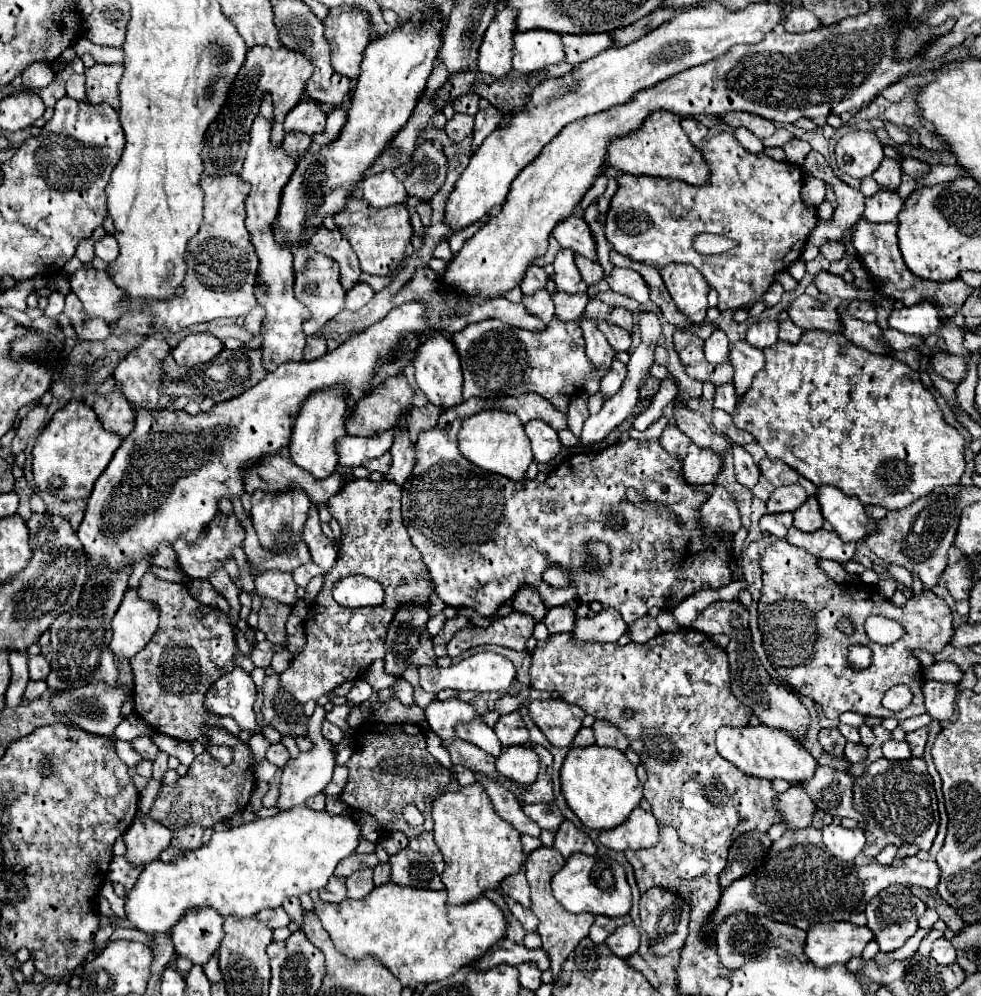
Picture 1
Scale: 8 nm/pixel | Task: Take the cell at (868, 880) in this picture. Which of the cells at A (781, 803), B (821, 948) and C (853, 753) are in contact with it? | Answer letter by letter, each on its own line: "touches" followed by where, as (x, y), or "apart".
A: touches (797, 828)
B: touches (827, 922)
C: apart

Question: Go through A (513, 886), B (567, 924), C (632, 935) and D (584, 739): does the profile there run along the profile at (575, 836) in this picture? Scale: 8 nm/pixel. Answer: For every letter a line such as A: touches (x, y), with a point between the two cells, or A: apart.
A: apart
B: touches (559, 852)
C: apart
D: apart

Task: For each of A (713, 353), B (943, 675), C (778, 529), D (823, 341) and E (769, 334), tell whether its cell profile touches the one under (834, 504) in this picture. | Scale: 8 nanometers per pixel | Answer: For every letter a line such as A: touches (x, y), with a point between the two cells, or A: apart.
A: apart
B: apart
C: apart
D: touches (844, 493)
E: apart

